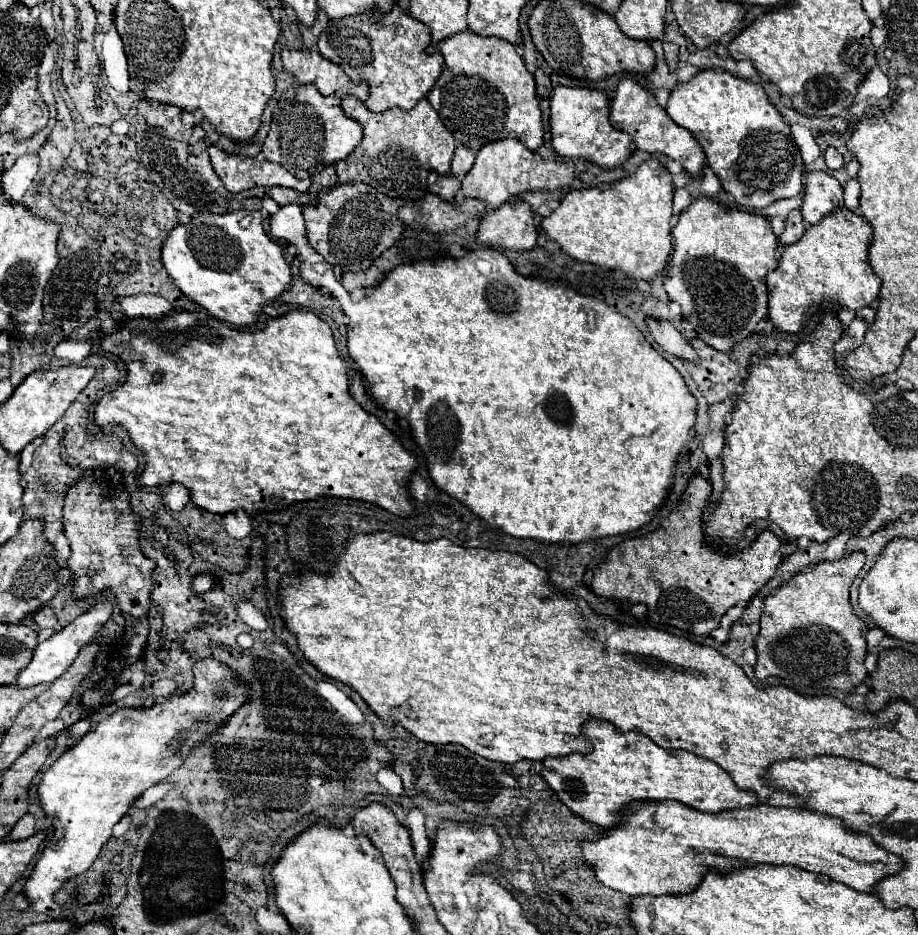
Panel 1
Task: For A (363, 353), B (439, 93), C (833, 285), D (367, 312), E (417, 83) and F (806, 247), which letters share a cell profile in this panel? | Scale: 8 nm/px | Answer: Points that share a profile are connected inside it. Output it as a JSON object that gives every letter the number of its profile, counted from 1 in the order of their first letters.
{"A":1,"B":2,"C":3,"D":1,"E":4,"F":3}

